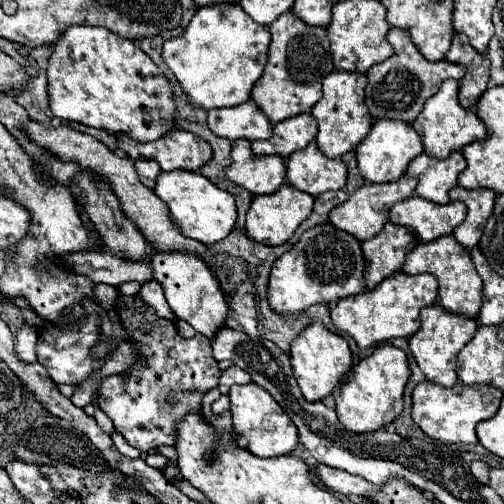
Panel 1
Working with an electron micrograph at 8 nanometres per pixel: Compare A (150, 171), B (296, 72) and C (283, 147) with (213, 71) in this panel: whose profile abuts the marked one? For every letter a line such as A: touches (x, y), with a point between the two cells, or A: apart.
A: apart
B: touches (266, 62)
C: apart

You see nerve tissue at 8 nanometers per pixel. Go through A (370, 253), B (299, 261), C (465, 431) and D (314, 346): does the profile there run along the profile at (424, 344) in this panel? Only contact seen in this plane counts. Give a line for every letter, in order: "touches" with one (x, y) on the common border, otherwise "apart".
A: apart
B: apart
C: touches (441, 384)
D: apart

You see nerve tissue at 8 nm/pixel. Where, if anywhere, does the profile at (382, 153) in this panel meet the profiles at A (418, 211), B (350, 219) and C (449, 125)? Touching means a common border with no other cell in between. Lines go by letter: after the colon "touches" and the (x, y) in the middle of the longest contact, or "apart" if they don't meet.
A: apart
B: touches (385, 182)
C: touches (419, 136)

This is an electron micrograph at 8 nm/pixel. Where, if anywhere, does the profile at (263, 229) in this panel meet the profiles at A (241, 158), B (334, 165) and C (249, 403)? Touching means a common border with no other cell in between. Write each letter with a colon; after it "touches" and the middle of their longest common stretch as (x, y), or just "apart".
A: touches (270, 192)
B: touches (300, 190)
C: apart

